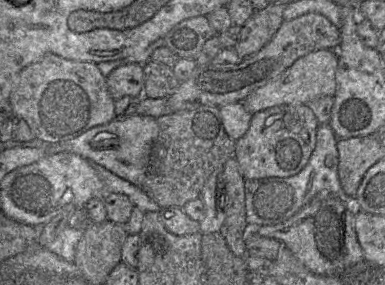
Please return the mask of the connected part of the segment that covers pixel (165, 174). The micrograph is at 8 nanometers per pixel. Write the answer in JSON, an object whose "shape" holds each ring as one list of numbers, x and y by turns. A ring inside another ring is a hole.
{"shape":[[203,105,191,110,173,112,156,118,156,121,159,133,152,146,147,173,140,188,160,208,182,208,187,202,200,198,202,188,211,173,234,157,235,141,226,133,216,106]]}

